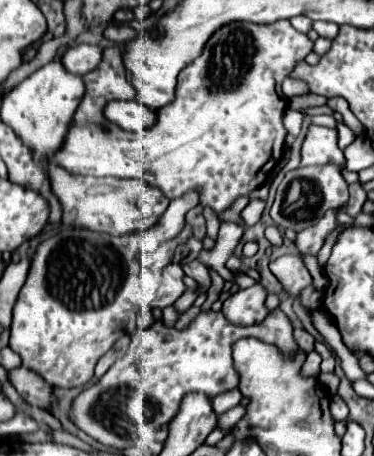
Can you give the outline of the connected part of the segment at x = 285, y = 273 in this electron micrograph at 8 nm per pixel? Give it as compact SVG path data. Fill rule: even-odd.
M282 255L270 263L270 271L284 285L290 295L298 295L300 289L312 283L312 277L300 255Z

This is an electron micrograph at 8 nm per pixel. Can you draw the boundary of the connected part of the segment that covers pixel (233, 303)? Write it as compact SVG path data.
M256 283L248 289L240 289L238 293L230 295L230 299L224 301L222 313L234 325L256 325L258 321L264 321L270 313L264 305L264 299L266 289L260 283Z

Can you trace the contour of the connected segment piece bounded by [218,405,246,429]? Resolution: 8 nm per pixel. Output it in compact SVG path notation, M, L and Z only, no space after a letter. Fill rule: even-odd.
M238 405L238 407L230 409L230 411L226 411L226 413L218 419L218 425L220 425L220 427L228 427L228 429L232 429L232 427L240 421L240 417L244 417L244 413L246 413L246 407Z

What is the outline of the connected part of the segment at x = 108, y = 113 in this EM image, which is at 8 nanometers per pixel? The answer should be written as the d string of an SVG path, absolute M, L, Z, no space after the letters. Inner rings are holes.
M108 101L104 107L104 117L126 131L150 129L156 121L156 113L138 101Z

